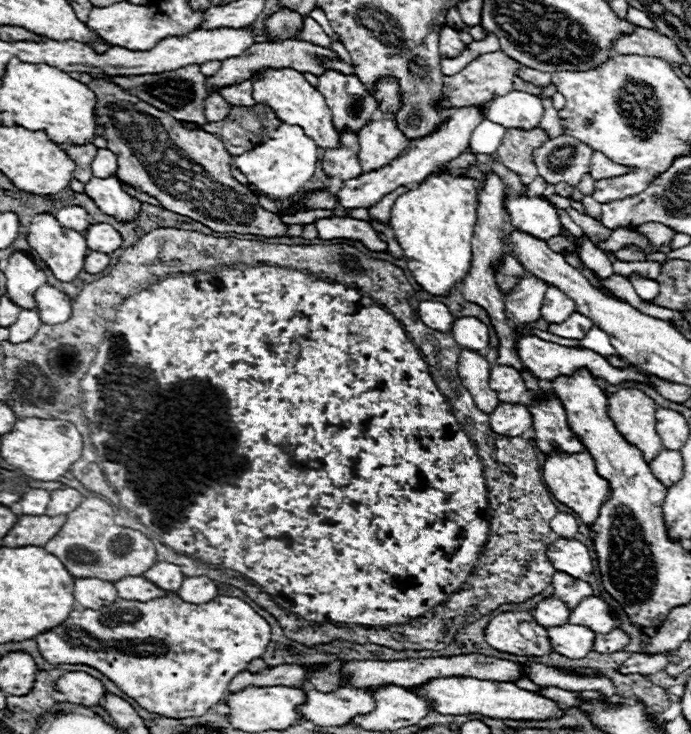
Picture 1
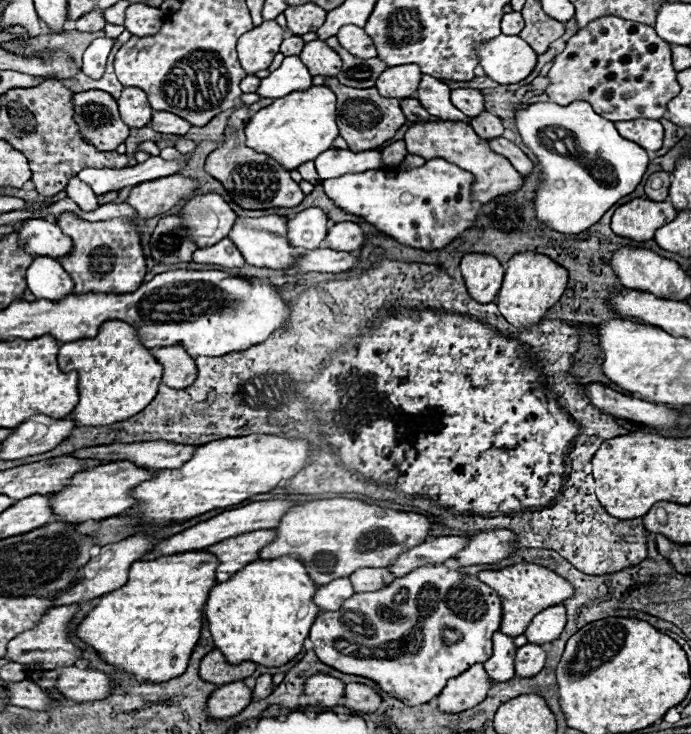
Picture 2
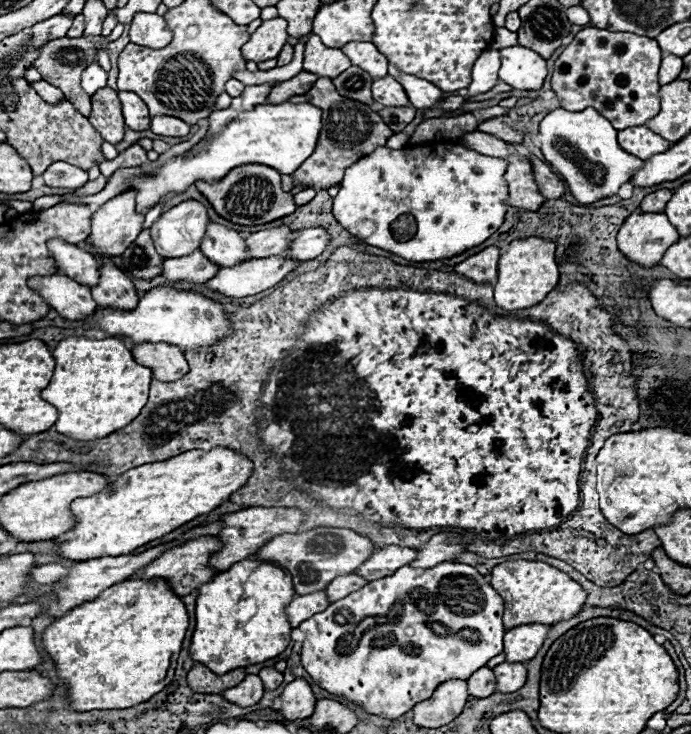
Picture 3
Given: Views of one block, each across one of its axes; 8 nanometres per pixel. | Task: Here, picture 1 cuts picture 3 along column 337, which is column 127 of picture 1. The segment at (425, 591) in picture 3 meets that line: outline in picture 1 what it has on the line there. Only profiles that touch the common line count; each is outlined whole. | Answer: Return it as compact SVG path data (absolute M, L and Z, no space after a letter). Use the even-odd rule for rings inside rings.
M176 594L172 596L166 596L166 598L158 598L158 600L152 600L152 602L134 602L134 600L118 600L114 602L112 606L108 608L102 608L102 610L72 610L70 616L54 630L50 632L44 632L44 634L38 634L34 638L42 658L50 664L86 664L86 666L92 666L96 670L100 670L104 676L108 676L124 694L128 694L130 698L134 698L142 708L150 710L150 712L156 712L160 716L166 716L166 718L190 718L190 716L202 716L208 708L212 708L216 702L220 702L226 694L228 694L228 684L230 680L246 670L248 662L252 658L260 658L270 642L270 626L268 622L258 616L246 602L238 600L238 598L232 598L232 596L216 596L214 600L206 602L206 604L190 604L190 602L184 602L182 598L178 598Z

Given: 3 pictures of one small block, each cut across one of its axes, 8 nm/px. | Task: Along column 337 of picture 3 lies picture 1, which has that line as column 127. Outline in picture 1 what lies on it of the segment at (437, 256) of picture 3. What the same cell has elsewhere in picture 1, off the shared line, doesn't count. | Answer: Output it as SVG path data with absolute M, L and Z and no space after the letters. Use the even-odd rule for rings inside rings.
M92 176L86 182L84 192L98 204L98 208L104 214L110 214L118 220L130 220L140 212L140 202L122 192L120 180L116 176L110 176L110 178Z

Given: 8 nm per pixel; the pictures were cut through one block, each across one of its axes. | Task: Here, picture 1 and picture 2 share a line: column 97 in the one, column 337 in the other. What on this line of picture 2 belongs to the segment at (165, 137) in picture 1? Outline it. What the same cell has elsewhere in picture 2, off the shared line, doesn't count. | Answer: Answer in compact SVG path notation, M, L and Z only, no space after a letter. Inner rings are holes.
M328 78L324 84L338 96L336 114L338 114L340 136L348 142L348 148L352 152L366 152L378 148L380 144L390 140L394 132L406 122L400 110L400 98L384 98L378 94L376 88L350 88L340 84L336 78Z

